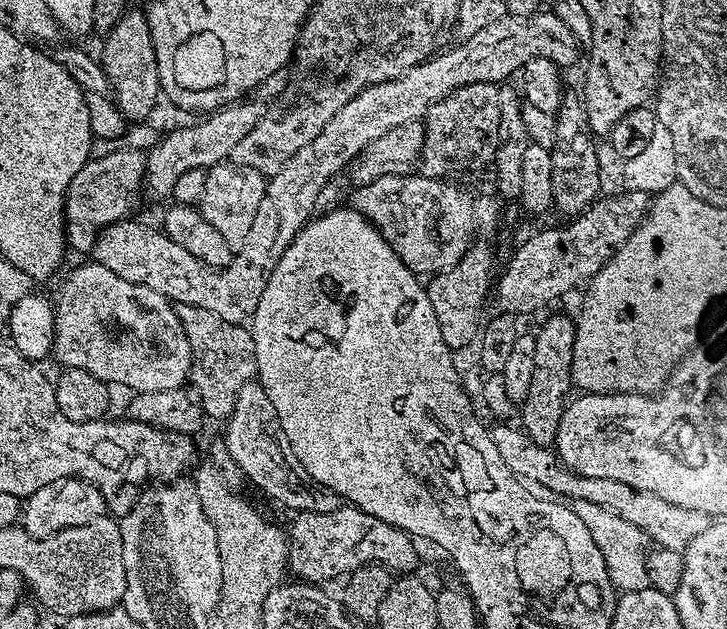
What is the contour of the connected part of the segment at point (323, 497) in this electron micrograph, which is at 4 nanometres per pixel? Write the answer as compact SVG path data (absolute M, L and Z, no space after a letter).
M250 382L238 390L238 402L234 402L226 427L222 443L228 447L230 458L234 458L249 485L268 492L270 499L292 508L293 513L329 512L341 507L340 496L334 494L334 490L316 484L298 458L294 458L294 450L290 450L290 442L286 442L286 430L282 430L282 422L278 422L274 402L270 402L259 382Z

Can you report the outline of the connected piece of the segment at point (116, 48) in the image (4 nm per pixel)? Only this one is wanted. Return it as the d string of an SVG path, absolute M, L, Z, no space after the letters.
M129 10L114 22L114 26L103 37L104 45L98 53L98 61L104 68L108 87L116 101L116 109L125 121L144 120L156 108L156 99L161 99L158 58L154 42L150 38L150 26L143 11Z

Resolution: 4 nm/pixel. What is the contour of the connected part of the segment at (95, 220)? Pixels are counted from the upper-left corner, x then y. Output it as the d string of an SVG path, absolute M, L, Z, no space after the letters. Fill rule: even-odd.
M136 148L110 150L105 156L90 158L74 174L64 195L64 231L69 245L84 254L91 253L96 237L105 228L133 215L132 207L146 184L146 156Z

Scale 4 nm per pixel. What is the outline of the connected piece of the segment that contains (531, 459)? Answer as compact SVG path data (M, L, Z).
M506 422L495 424L498 425L489 429L491 441L498 449L502 462L515 476L530 484L540 484L545 488L543 491L553 497L563 498L568 502L590 502L590 506L598 506L601 510L606 510L606 514L614 514L614 518L622 518L622 522L638 526L638 530L642 530L642 534L651 543L653 540L652 544L657 549L665 548L683 553L684 547L694 538L698 538L702 530L708 528L710 518L706 514L696 510L682 510L680 506L670 506L670 502L662 502L662 498L646 490L634 490L634 486L626 486L626 482L617 482L615 478L586 478L581 472L575 472L561 464L551 447L531 443L523 429L512 428Z

